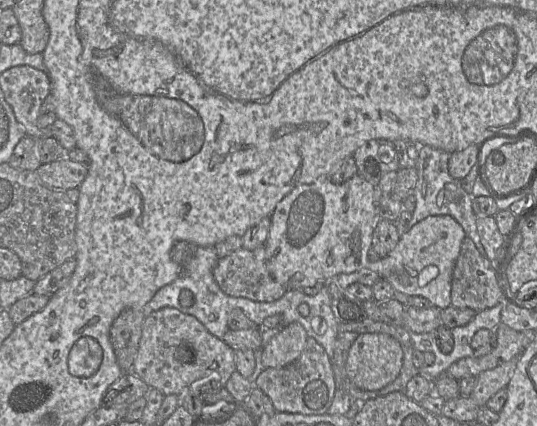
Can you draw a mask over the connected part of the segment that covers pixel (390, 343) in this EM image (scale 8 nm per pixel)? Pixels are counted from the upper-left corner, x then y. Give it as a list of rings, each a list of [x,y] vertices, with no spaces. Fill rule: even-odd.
[[[384,333],[359,334],[347,355],[345,371],[350,381],[364,391],[376,391],[392,383],[399,375],[403,364],[400,343]]]

